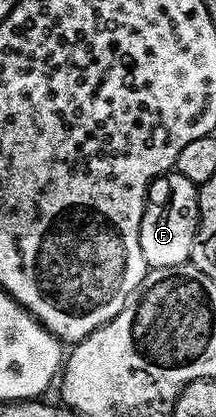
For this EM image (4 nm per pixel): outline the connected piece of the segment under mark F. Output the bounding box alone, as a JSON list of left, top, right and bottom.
[139,172,199,268]

